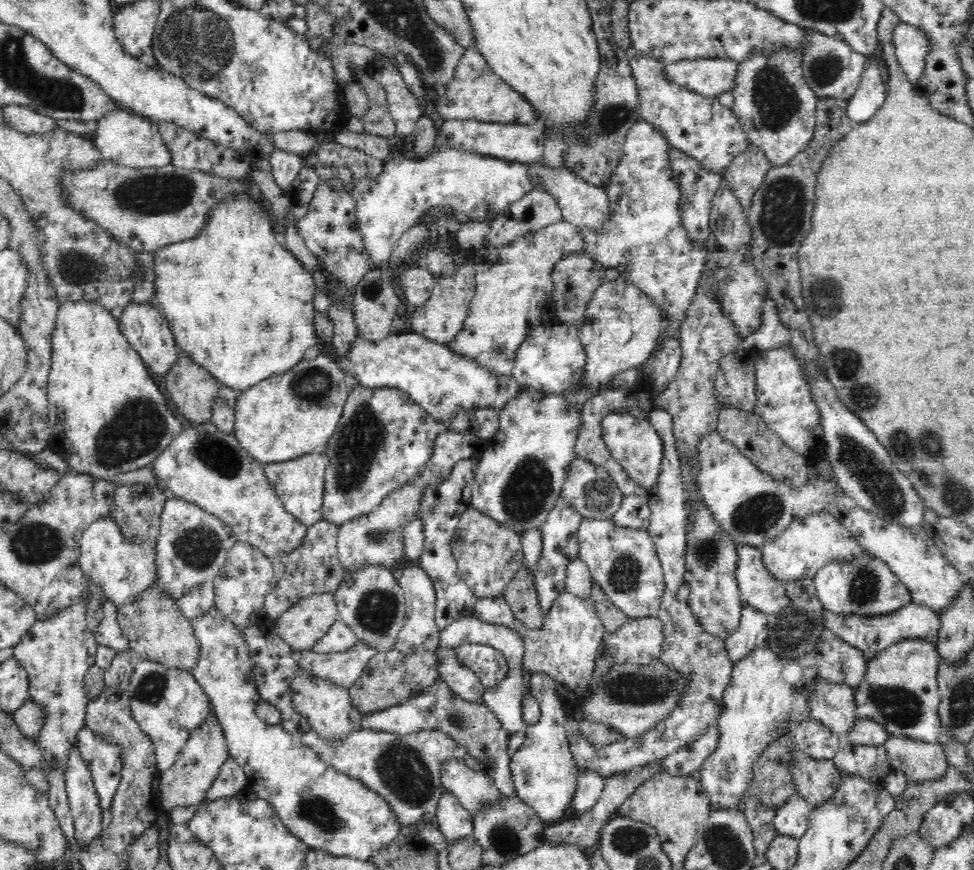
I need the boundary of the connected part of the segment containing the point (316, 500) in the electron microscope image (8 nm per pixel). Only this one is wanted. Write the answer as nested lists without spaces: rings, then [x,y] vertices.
[[[326,449],[311,450],[302,456],[284,463],[265,464],[265,473],[274,487],[275,495],[285,509],[297,520],[298,524],[309,527],[323,519],[321,506],[323,503],[325,470],[329,463]]]

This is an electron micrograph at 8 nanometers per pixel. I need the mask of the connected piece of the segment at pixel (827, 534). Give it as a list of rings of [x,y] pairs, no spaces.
[[[824,508],[792,522],[785,531],[772,540],[766,541],[766,544],[761,546],[760,549],[766,569],[770,571],[770,574],[776,580],[784,583],[796,582],[802,580],[802,578],[814,579],[814,575],[818,570],[823,568],[831,560],[836,560],[840,557],[850,558],[850,556],[864,551],[857,542],[852,540],[847,528],[843,524],[840,524],[840,521],[834,515],[830,514],[830,512],[824,510]]]

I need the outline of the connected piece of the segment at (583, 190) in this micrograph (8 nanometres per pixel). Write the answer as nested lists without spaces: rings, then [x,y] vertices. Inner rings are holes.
[[[544,156],[525,163],[528,180],[533,189],[538,189],[549,194],[563,212],[563,220],[578,225],[599,227],[607,217],[607,198],[601,187],[588,184],[576,176],[569,168],[556,167],[546,163]]]

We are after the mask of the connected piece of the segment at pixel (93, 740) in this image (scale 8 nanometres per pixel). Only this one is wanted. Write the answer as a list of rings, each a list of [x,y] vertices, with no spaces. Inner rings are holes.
[[[86,724],[78,731],[76,742],[90,765],[102,811],[103,828],[106,829],[114,822],[114,798],[120,789],[125,768],[124,743],[112,741]]]

